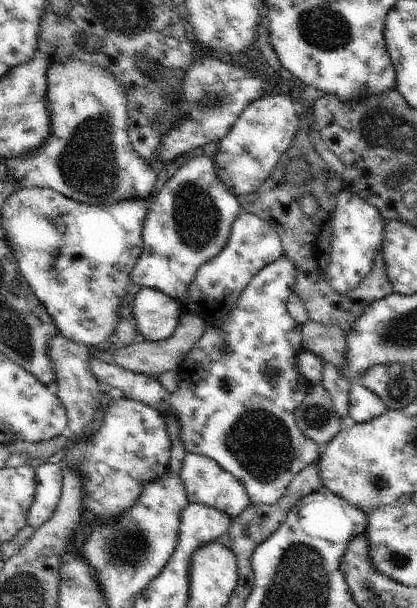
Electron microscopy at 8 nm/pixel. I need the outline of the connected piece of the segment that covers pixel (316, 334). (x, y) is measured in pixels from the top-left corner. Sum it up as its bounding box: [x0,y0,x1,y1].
[301,319,346,367]

